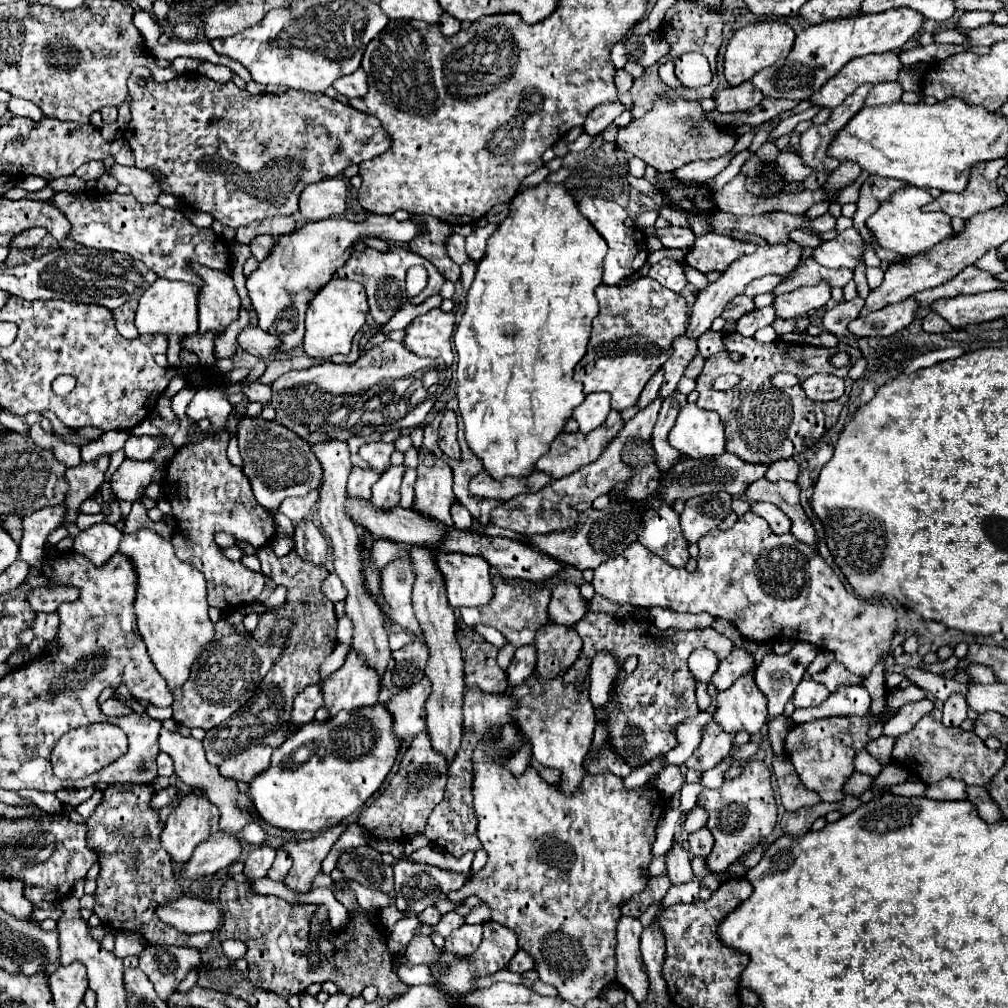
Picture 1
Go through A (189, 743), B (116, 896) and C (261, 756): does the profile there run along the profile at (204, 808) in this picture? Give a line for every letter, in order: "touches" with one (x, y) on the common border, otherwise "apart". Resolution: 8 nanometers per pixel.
A: touches (218, 809)
B: touches (161, 843)
C: apart

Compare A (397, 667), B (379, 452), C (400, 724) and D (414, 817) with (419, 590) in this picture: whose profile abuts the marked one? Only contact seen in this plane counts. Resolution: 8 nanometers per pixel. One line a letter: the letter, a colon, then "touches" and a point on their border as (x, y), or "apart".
A: touches (428, 654)
B: apart
C: touches (427, 699)
D: touches (434, 748)

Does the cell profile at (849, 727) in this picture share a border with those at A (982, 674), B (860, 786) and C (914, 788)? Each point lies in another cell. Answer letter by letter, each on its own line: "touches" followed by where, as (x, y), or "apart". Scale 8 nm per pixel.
A: apart
B: touches (846, 782)
C: apart

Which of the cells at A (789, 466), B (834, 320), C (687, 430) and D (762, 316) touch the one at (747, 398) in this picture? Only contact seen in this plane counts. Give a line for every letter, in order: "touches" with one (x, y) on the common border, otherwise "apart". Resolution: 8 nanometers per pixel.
A: touches (780, 460)
B: touches (848, 336)
C: touches (720, 421)
D: touches (742, 334)

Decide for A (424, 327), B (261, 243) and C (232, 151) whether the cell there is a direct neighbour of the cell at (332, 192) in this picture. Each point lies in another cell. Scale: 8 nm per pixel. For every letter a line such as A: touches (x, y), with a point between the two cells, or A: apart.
A: apart
B: apart
C: touches (313, 183)

